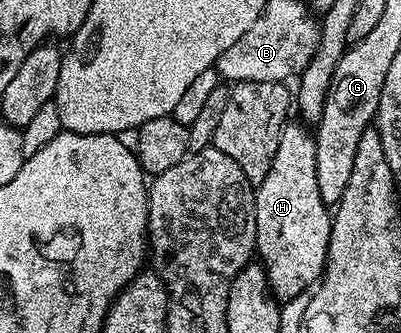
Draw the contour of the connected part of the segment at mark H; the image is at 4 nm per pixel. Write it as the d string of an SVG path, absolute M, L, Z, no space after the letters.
M288 122L281 130L281 142L277 142L277 154L273 158L273 166L269 174L265 174L265 182L261 182L255 188L255 217L257 218L257 238L255 247L257 249L258 259L261 261L263 268L267 271L267 285L271 287L271 294L276 300L286 302L286 300L295 300L303 291L314 289L318 285L323 269L327 267L327 247L331 237L332 213L329 211L329 205L321 198L321 190L317 190L317 146L312 129L303 122Z

